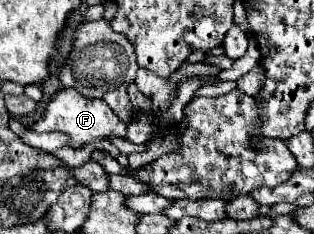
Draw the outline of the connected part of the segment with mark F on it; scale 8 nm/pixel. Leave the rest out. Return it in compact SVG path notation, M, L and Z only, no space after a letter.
M60 89L50 103L46 105L44 113L40 115L40 119L36 123L30 125L32 131L36 133L44 133L44 131L60 131L64 135L70 137L68 145L72 149L80 149L88 143L94 143L98 139L106 139L106 137L124 137L126 135L126 123L122 123L122 119L118 119L118 115L102 101L102 99L88 99L84 95L80 95L74 89Z

